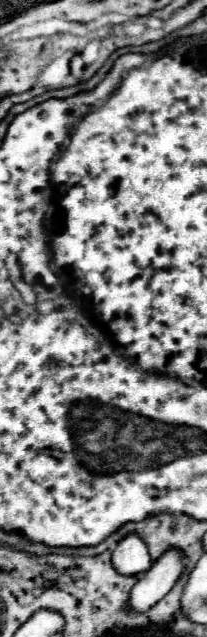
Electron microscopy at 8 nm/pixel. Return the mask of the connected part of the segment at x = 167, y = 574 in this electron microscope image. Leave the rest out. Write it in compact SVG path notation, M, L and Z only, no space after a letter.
M166 552L166 556L154 562L152 568L138 578L138 582L130 590L126 608L138 614L148 612L170 592L180 574L182 574L182 556L178 556L178 552Z

